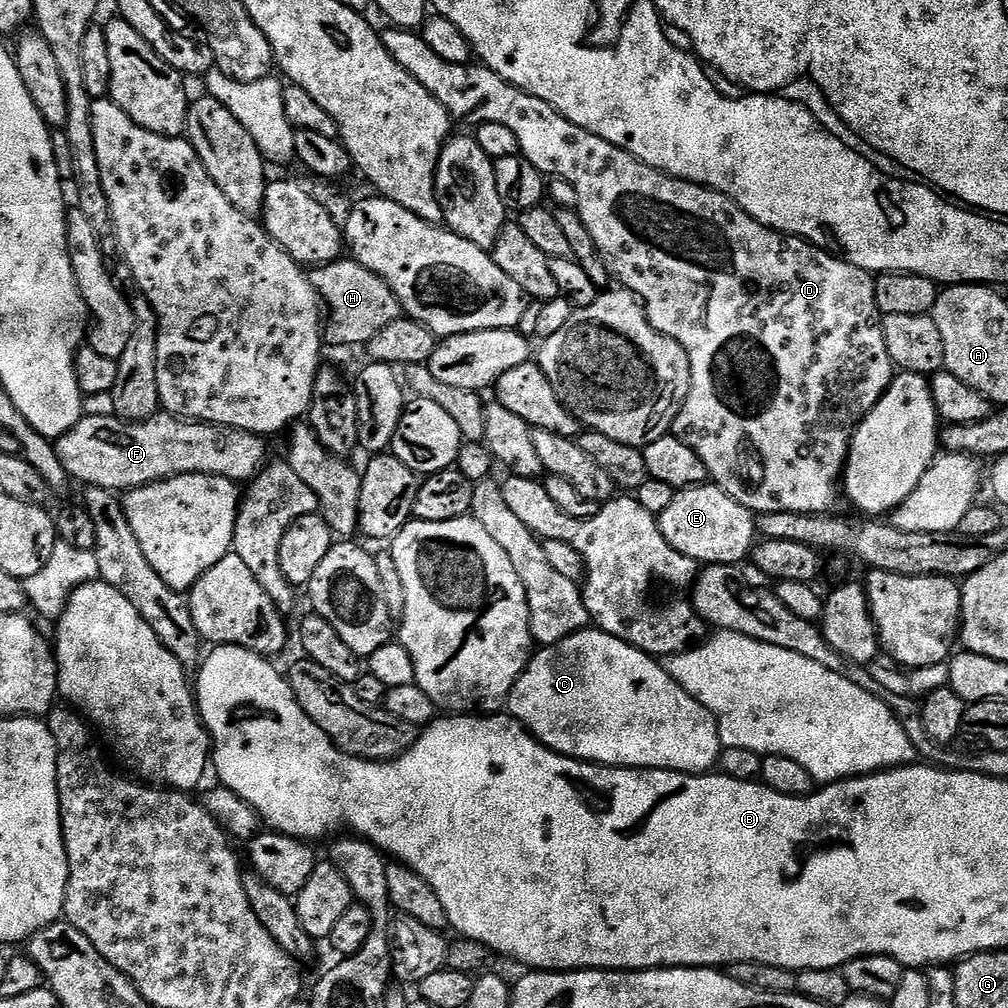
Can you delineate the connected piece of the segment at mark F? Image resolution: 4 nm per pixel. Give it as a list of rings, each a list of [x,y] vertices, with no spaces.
[[[157,414],[148,420],[128,423],[116,416],[94,418],[83,415],[67,434],[55,441],[58,458],[73,481],[81,480],[81,485],[108,488],[117,494],[127,493],[133,488],[145,488],[147,484],[157,484],[160,480],[169,480],[186,474],[221,476],[233,482],[251,482],[265,471],[269,463],[268,444],[269,441],[265,437],[255,436],[253,432],[189,422],[180,419],[179,416],[167,414]]]

